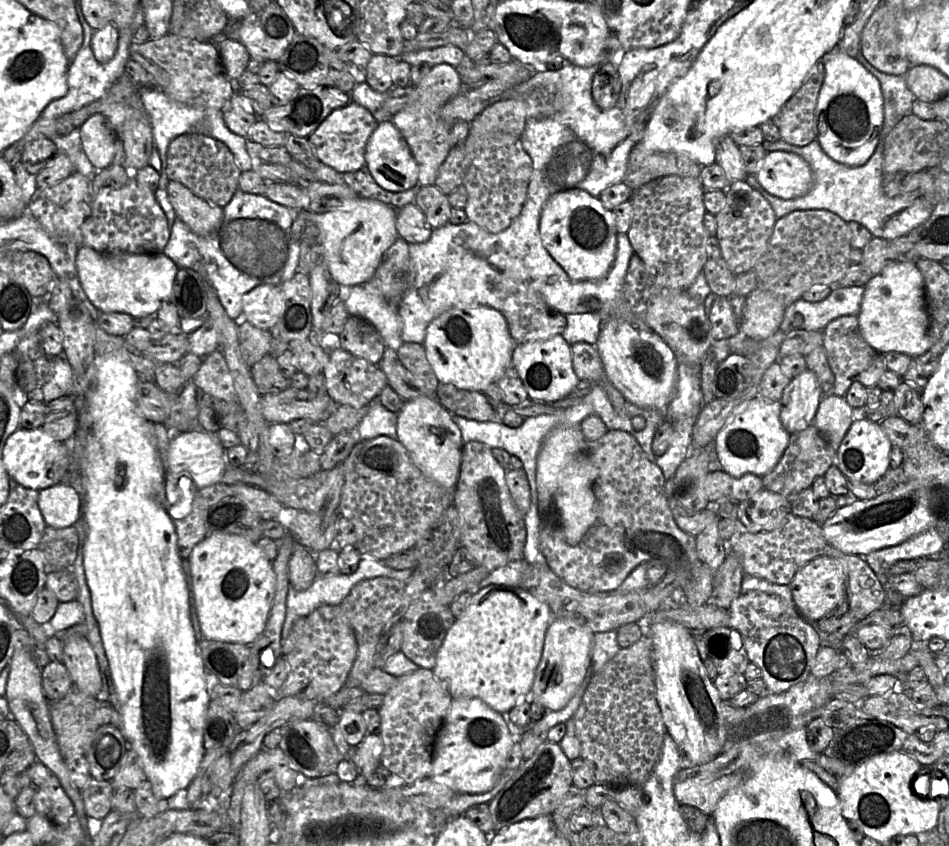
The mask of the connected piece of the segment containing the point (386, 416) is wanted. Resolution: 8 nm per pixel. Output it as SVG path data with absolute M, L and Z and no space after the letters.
M377 400L368 405L366 415L357 425L359 441L384 435L397 439L397 413L386 409Z

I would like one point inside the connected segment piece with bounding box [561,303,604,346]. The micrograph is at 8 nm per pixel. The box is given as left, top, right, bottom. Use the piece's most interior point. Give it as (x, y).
(583, 327)

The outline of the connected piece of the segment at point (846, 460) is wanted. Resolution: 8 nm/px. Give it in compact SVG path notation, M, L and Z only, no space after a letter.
M869 419L854 420L843 438L838 450L835 451L834 466L847 480L872 484L882 477L890 468L890 451L892 444L880 423Z

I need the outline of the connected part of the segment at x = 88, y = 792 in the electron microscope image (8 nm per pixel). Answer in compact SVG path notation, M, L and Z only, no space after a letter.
M90 778L82 790L85 815L95 819L103 820L112 810L111 800L113 788L110 781L96 780Z

